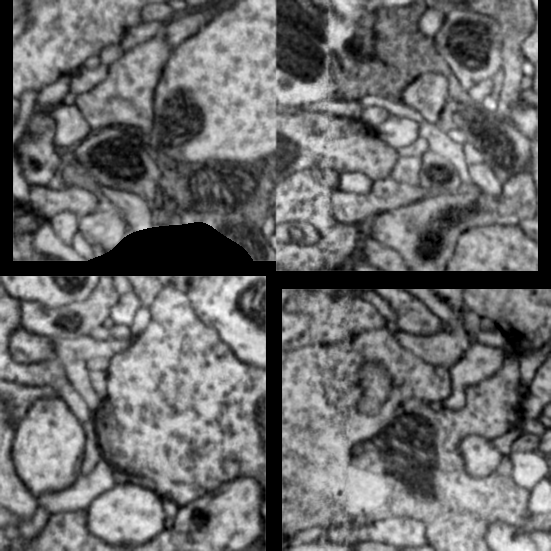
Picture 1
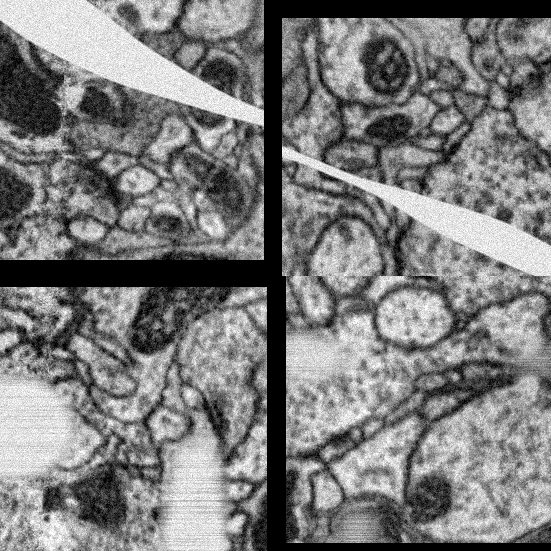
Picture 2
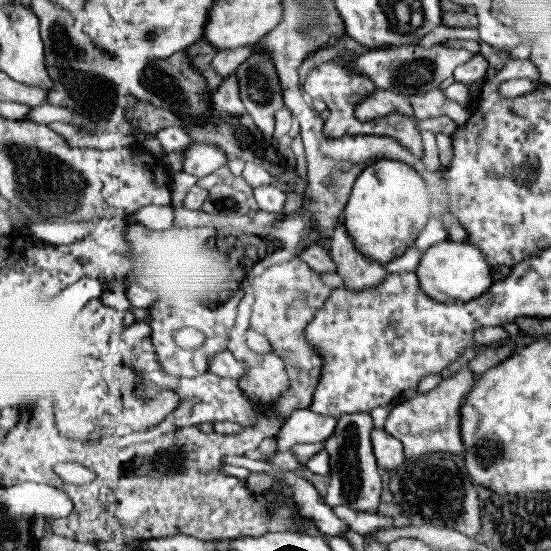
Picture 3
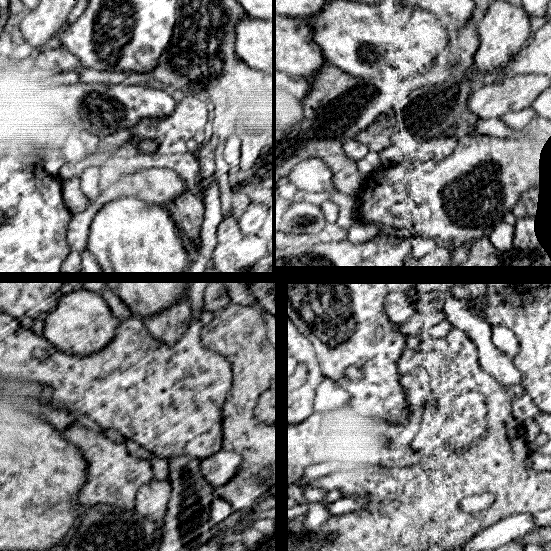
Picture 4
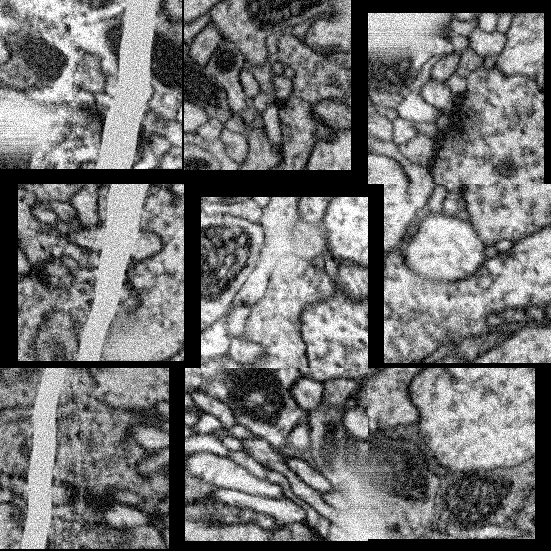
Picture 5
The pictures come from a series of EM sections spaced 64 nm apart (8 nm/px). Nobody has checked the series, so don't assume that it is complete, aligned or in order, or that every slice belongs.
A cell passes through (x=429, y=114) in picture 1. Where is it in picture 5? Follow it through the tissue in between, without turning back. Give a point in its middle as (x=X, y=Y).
(x=203, y=46)

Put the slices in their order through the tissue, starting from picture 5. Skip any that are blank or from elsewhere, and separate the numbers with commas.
5, 4, 3, 2, 1

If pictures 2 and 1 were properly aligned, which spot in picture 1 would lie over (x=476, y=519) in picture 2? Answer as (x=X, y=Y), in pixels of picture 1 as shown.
(x=224, y=138)

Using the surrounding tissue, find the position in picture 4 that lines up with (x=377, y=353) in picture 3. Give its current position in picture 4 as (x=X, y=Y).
(x=155, y=399)

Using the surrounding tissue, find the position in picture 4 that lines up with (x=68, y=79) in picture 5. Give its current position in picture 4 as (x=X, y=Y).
(x=404, y=135)

